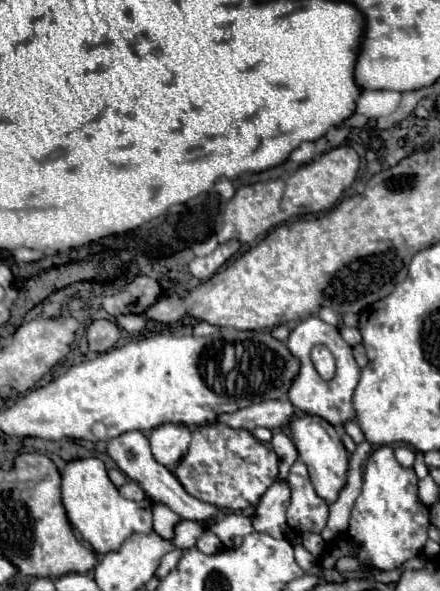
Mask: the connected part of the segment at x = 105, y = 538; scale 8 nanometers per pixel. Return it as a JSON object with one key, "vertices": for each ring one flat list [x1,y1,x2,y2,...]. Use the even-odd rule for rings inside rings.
{"vertices":[[83,458,69,462,63,472,63,506,67,510,69,522,81,532,81,536,95,548,99,554,117,552,121,544,131,534,149,534,151,532,151,500,137,502,121,498,117,488,107,476,105,464,97,458]]}

